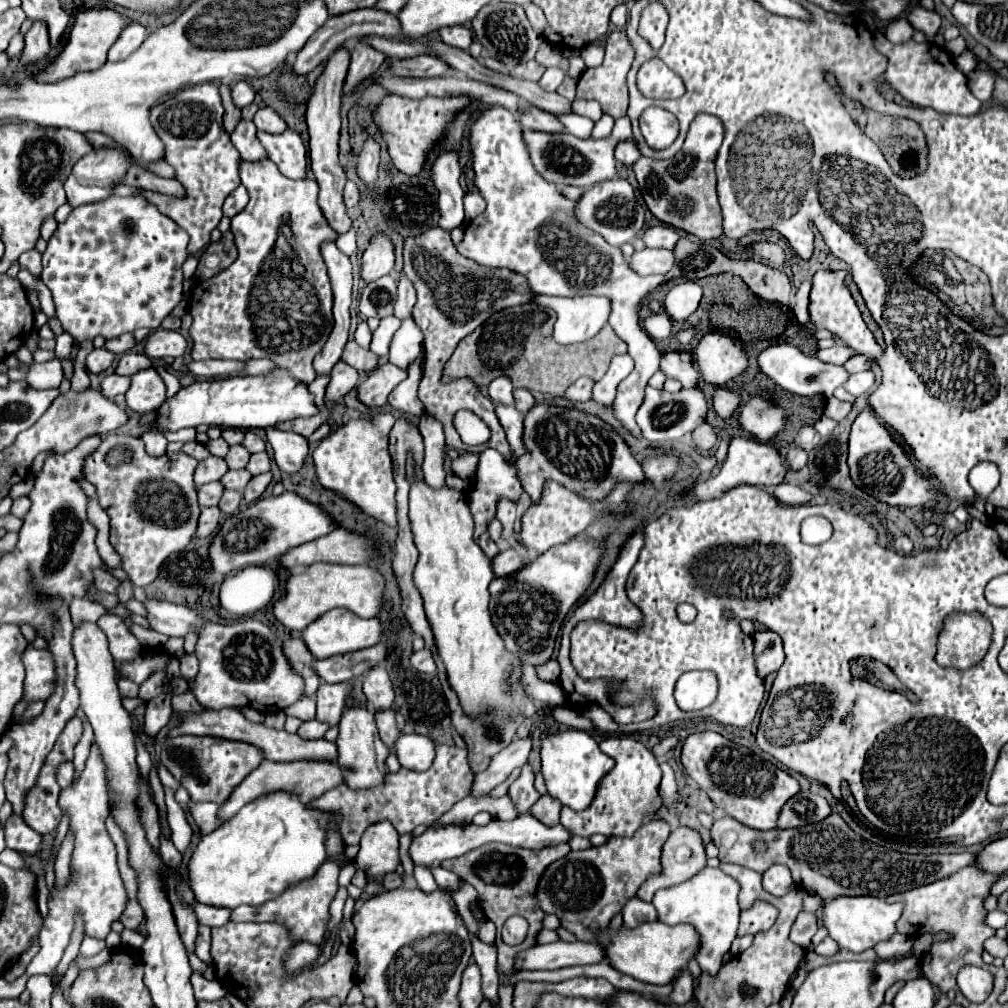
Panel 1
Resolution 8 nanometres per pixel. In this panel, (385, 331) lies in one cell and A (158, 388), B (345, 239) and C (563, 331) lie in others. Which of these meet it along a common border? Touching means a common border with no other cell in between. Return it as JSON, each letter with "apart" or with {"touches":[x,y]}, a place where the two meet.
{"A":"apart","B":"apart","C":"apart"}

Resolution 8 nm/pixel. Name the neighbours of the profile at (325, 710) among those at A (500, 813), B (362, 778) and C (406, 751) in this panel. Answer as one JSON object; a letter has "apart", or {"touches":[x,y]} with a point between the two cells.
{"A":"apart","B":{"touches":[341,715]},"C":"apart"}

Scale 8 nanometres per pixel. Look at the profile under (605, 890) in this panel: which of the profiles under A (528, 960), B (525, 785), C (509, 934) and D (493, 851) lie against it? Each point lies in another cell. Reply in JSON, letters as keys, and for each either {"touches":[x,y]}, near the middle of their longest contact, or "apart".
{"A":{"touches":[585,941]},"B":"apart","C":"apart","D":{"touches":[540,878]}}

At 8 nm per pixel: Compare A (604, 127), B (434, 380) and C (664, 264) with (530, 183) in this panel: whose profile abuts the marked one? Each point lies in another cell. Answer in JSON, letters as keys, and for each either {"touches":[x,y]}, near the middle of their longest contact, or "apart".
{"A":"apart","B":{"touches":[496,267]},"C":{"touches":[639,273]}}

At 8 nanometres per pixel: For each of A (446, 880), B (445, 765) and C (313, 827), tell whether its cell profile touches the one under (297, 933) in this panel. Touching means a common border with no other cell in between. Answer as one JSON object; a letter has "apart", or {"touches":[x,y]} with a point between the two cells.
{"A":"apart","B":{"touches":[340,835]},"C":{"touches":[301,879]}}

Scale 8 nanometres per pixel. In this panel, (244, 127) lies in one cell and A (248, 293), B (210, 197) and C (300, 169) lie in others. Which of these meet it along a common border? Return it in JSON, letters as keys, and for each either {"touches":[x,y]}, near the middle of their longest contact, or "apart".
{"A":{"touches":[253,161]},"B":{"touches":[235,147]},"C":{"touches":[261,144]}}

